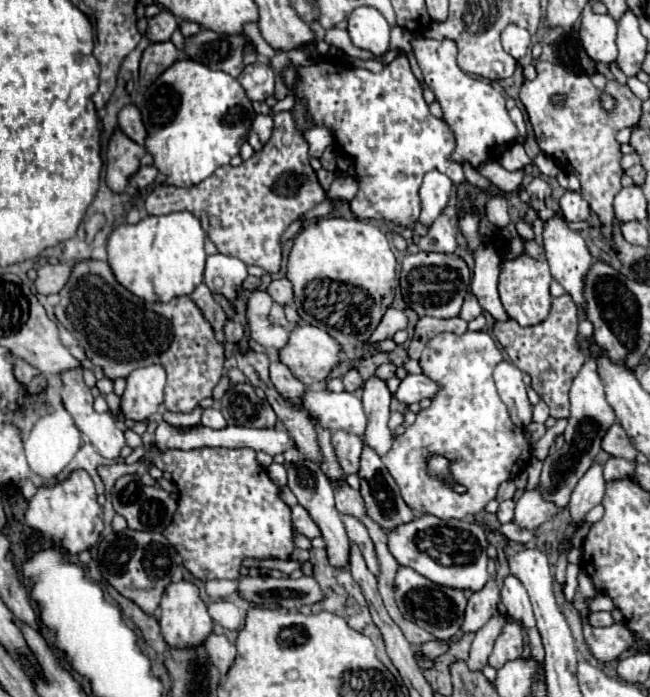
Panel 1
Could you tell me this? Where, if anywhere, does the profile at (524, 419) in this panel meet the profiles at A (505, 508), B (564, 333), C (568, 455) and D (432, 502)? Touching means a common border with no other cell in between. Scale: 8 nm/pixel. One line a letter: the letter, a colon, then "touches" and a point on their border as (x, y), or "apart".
A: apart
B: touches (516, 366)
C: apart
D: touches (501, 398)

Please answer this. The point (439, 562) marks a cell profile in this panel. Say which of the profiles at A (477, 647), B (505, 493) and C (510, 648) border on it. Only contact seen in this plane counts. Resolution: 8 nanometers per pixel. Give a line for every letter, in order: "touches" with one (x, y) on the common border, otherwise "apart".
A: apart
B: apart
C: apart

